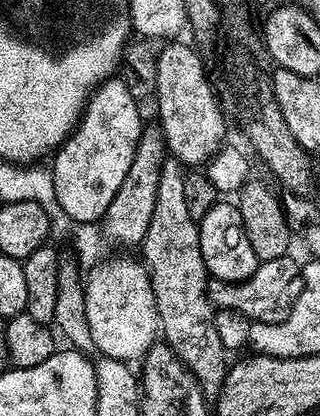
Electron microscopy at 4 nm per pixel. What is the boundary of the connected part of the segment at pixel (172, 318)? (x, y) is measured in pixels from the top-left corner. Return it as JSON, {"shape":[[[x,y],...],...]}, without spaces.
{"shape":[[[169,159],[162,167],[162,179],[158,183],[158,200],[154,203],[154,215],[150,215],[150,227],[142,242],[144,256],[142,261],[147,266],[151,277],[154,299],[157,303],[157,315],[160,316],[159,332],[163,344],[169,345],[178,355],[178,359],[188,368],[192,378],[200,384],[205,398],[216,399],[220,388],[224,386],[224,376],[228,374],[230,361],[227,361],[226,351],[222,347],[222,339],[218,339],[218,327],[214,327],[216,318],[212,300],[208,297],[208,268],[202,259],[202,243],[200,242],[200,227],[198,222],[190,219],[190,211],[186,211],[186,198],[182,188],[185,170],[179,161]]]}

